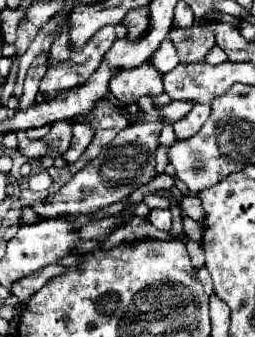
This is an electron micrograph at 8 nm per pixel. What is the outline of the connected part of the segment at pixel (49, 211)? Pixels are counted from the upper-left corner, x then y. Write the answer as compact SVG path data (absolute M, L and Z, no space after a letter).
M149 97L139 99L139 109L143 117L135 123L129 123L101 153L93 159L85 169L81 169L69 183L65 183L59 191L51 193L45 199L35 201L31 207L39 219L53 219L59 215L79 215L79 213L95 213L111 203L121 203L133 189L143 183L149 183L155 173L155 151L157 139L165 123L173 123L179 117L185 117L189 109L193 109L193 101L171 101L169 105L155 105Z

